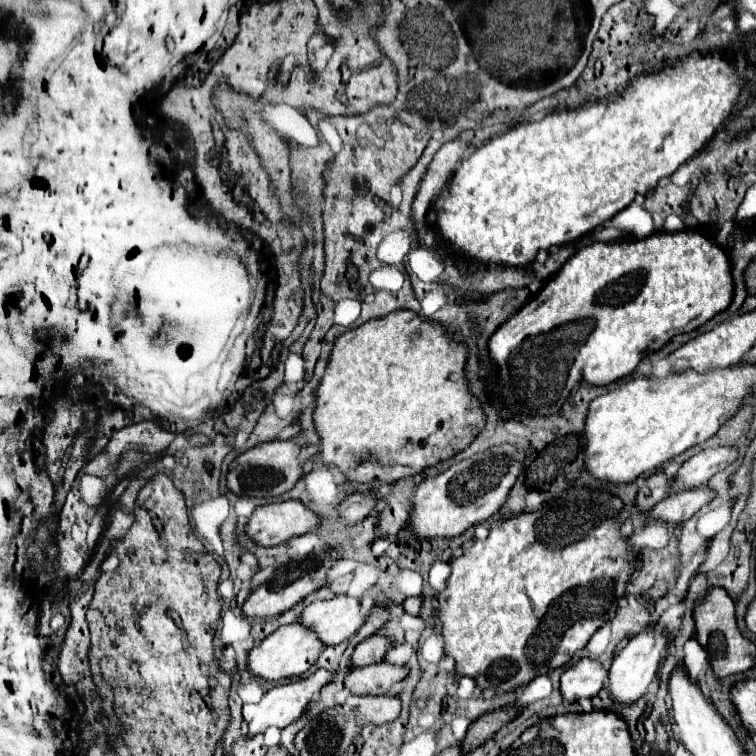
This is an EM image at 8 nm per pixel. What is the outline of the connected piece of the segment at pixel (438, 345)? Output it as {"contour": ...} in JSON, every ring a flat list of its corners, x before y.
{"contour":[[412,310,390,312,388,316,382,316,382,318,376,318,376,320,368,320,362,326,344,332,334,344,326,374,324,374,324,378,322,378,322,382,320,382,318,390,316,390,314,424,316,424,318,436,322,440,322,444,320,444,322,462,338,466,344,472,346,478,356,480,360,484,386,484,386,482,396,482,400,478,408,478,408,476,412,476,416,472,424,472,426,468,432,468,438,462,444,462,444,460,452,458,454,454,458,454,460,450,464,450,466,446,470,446,470,442,478,436,480,428,484,428,486,414,484,414,482,404,478,402,478,398,470,392,466,370,464,370,466,362,468,362,468,346,464,342,452,340,450,334,446,332,446,328,440,322,424,320]]}

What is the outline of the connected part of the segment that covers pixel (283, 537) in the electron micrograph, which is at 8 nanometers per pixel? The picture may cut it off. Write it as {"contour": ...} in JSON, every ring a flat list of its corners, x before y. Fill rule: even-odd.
{"contour":[[300,500,258,506,246,526,248,536,260,546,276,546,294,536,320,528,320,516]]}

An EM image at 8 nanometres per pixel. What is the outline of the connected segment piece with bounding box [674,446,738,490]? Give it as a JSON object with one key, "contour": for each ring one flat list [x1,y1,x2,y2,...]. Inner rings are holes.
{"contour":[[734,446,706,448,694,454,688,462,680,466,674,478,674,490,686,490,686,488,696,488,700,484,706,484,716,472,724,470,736,458,738,458,738,450]]}

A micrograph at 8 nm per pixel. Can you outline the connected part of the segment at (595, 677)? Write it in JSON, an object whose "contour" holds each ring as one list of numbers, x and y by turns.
{"contour":[[580,658,568,666,560,678,560,690,564,700,578,702,580,698,592,698,600,692,608,678,608,670,592,658]]}

